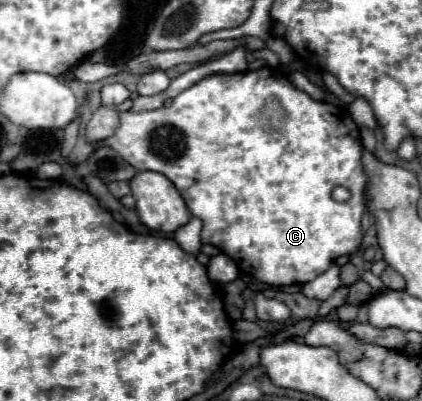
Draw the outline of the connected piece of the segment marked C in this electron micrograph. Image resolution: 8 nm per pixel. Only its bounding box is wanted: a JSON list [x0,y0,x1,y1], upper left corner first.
[103,67,365,287]

